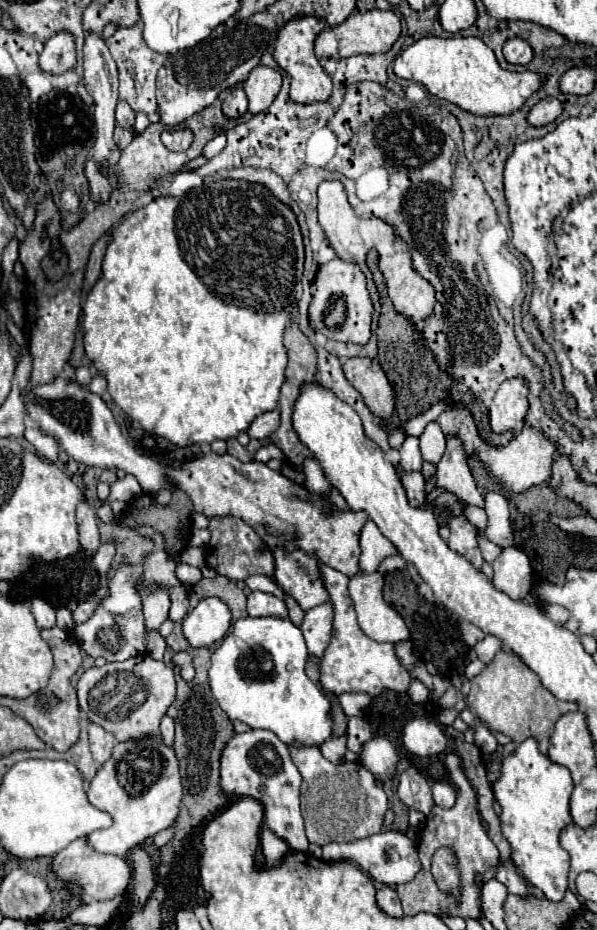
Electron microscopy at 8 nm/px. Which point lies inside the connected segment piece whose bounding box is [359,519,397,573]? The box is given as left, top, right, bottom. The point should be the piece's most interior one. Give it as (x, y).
(375, 546)

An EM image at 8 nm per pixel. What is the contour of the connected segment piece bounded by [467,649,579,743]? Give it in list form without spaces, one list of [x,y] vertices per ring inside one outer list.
[[[499,651],[491,663],[471,679],[471,691],[467,695],[467,707],[473,715],[485,721],[491,729],[511,737],[515,743],[525,741],[527,737],[535,737],[539,741],[549,741],[557,719],[563,713],[577,711],[577,703],[573,701],[559,701],[551,691],[547,691],[539,675],[521,661],[519,655],[509,651]]]

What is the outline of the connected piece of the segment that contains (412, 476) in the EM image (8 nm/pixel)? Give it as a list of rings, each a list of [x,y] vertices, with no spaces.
[[[395,463],[397,475],[407,491],[409,505],[411,507],[423,507],[427,501],[427,491],[425,491],[425,477],[421,471],[405,471],[399,463]]]

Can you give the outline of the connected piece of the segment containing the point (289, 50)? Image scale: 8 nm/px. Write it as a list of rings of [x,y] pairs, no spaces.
[[[293,17],[287,21],[277,35],[273,57],[279,63],[281,69],[287,71],[291,77],[291,99],[297,103],[311,103],[311,101],[325,101],[331,95],[331,77],[325,73],[325,69],[319,65],[319,59],[315,55],[313,43],[315,37],[323,31],[325,19],[323,17]]]

